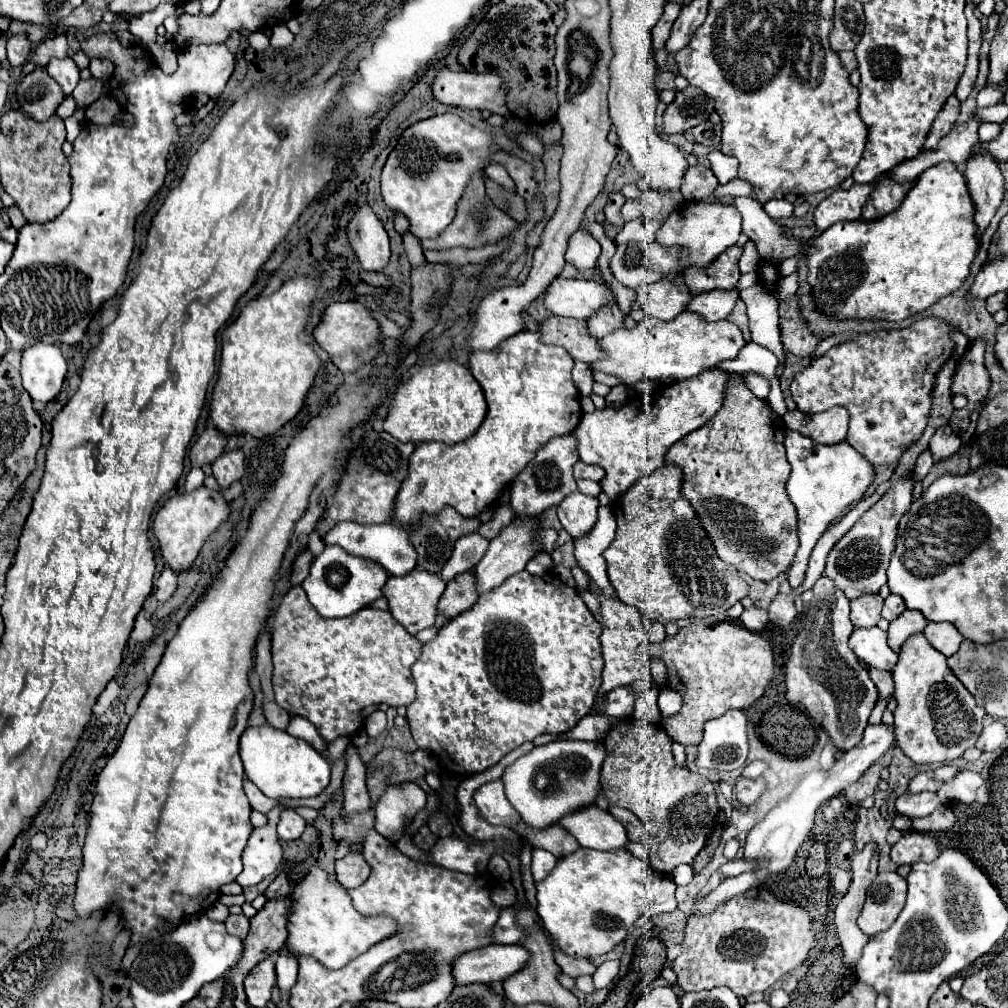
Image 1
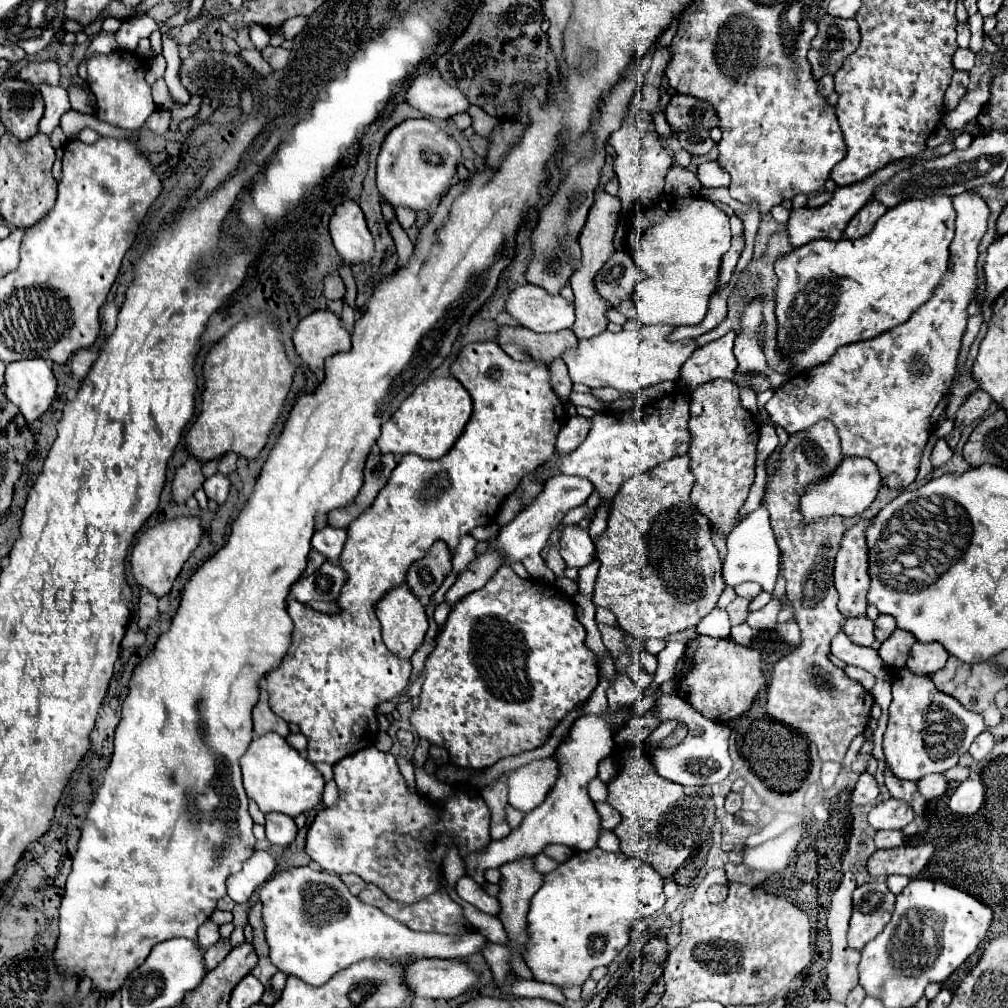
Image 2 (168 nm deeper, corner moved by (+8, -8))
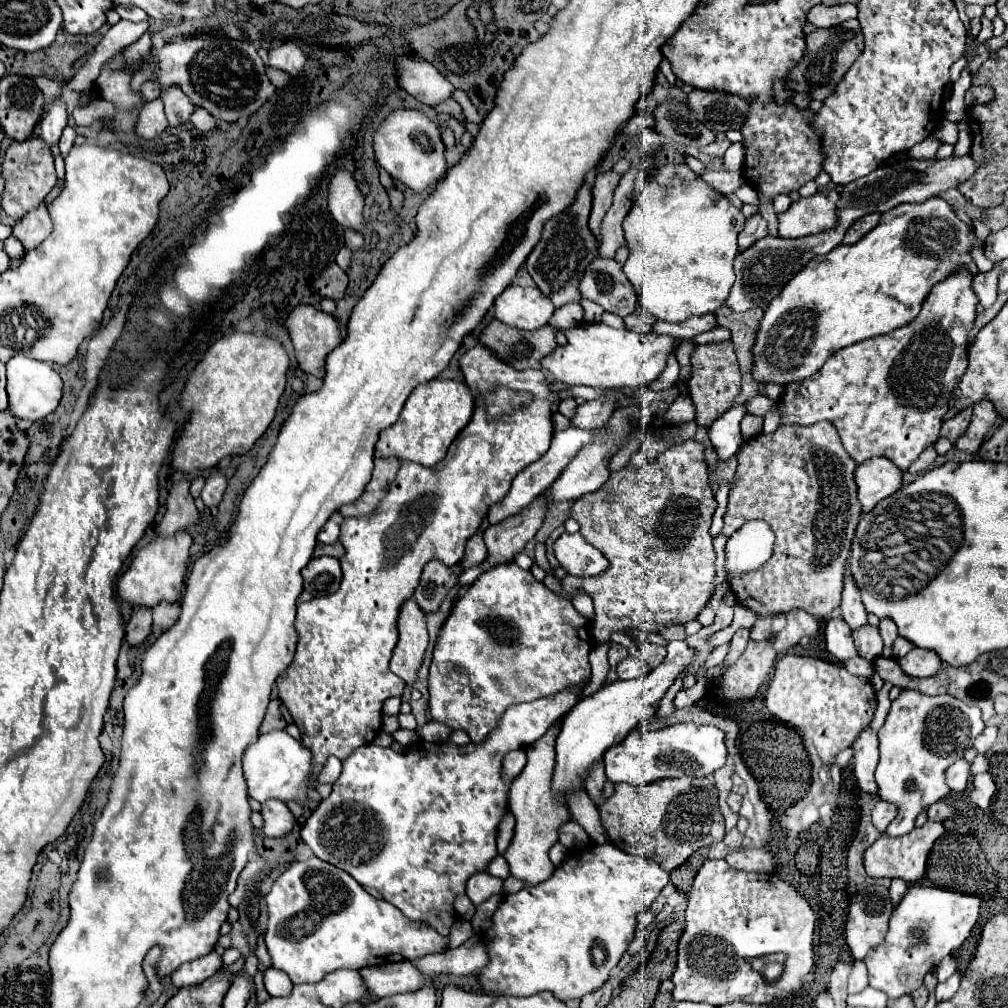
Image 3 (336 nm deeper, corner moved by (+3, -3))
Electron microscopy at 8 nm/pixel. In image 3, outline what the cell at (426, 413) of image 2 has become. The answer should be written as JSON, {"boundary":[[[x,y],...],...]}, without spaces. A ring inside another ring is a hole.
{"boundary":[[[432,379],[418,385],[404,403],[400,419],[380,433],[376,451],[380,457],[396,457],[398,461],[414,461],[424,467],[434,467],[444,459],[450,443],[466,427],[474,413],[474,397],[464,383],[452,379]]]}

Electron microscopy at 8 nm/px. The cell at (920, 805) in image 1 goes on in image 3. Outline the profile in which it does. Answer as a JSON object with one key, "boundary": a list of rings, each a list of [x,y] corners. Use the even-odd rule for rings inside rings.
{"boundary":[[[878,801],[878,803],[874,805],[874,809],[872,809],[872,825],[874,825],[880,833],[886,831],[888,823],[890,823],[894,817],[896,817],[896,807],[890,805],[890,803]]]}

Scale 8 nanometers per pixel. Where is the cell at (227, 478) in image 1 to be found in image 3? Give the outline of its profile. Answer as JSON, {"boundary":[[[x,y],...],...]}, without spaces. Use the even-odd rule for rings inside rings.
{"boundary":[[[212,473],[208,479],[206,479],[206,485],[204,485],[204,489],[202,489],[202,501],[204,501],[204,505],[206,507],[214,507],[214,505],[218,505],[220,501],[222,501],[222,495],[224,495],[224,491],[226,491],[226,485],[228,485],[228,481],[226,481],[226,477],[222,475],[222,473]]]}

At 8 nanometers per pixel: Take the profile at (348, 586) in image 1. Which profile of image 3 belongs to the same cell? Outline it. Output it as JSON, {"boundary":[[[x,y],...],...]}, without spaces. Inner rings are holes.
{"boundary":[[[314,557],[302,571],[304,591],[312,597],[324,597],[334,593],[342,581],[340,561],[334,557]]]}

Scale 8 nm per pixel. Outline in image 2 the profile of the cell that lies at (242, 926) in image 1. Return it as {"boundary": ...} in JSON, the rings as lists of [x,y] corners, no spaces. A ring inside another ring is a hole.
{"boundary":[[[219,938],[217,944],[213,944],[211,948],[205,950],[205,964],[207,964],[207,968],[209,968],[209,970],[215,968],[229,952],[231,952],[231,942],[229,942],[229,938]]]}

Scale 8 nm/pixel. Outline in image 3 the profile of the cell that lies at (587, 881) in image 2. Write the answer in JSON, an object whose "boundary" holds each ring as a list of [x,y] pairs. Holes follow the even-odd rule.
{"boundary":[[[604,843],[586,849],[582,855],[566,859],[554,869],[552,877],[536,887],[524,887],[514,895],[506,895],[492,915],[492,925],[482,931],[482,943],[488,953],[488,963],[478,973],[478,985],[486,995],[528,997],[540,991],[550,991],[556,999],[582,999],[600,989],[610,971],[618,965],[636,933],[638,915],[650,907],[670,881],[670,873],[656,861],[628,855],[618,847]]]}

